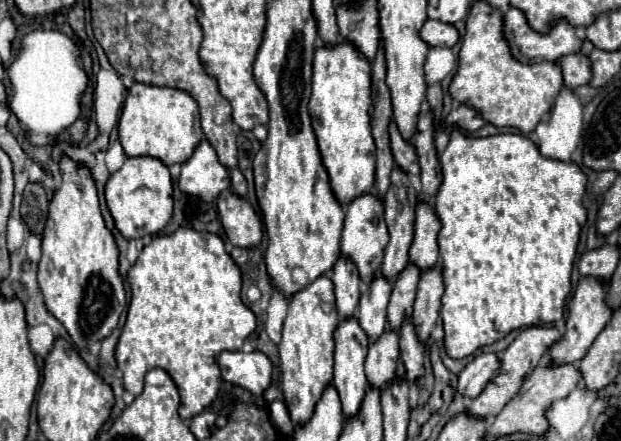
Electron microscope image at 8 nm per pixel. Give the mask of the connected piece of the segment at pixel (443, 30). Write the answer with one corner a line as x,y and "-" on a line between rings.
429,19
421,29
421,39
429,47
453,47
459,41
459,33
453,25

